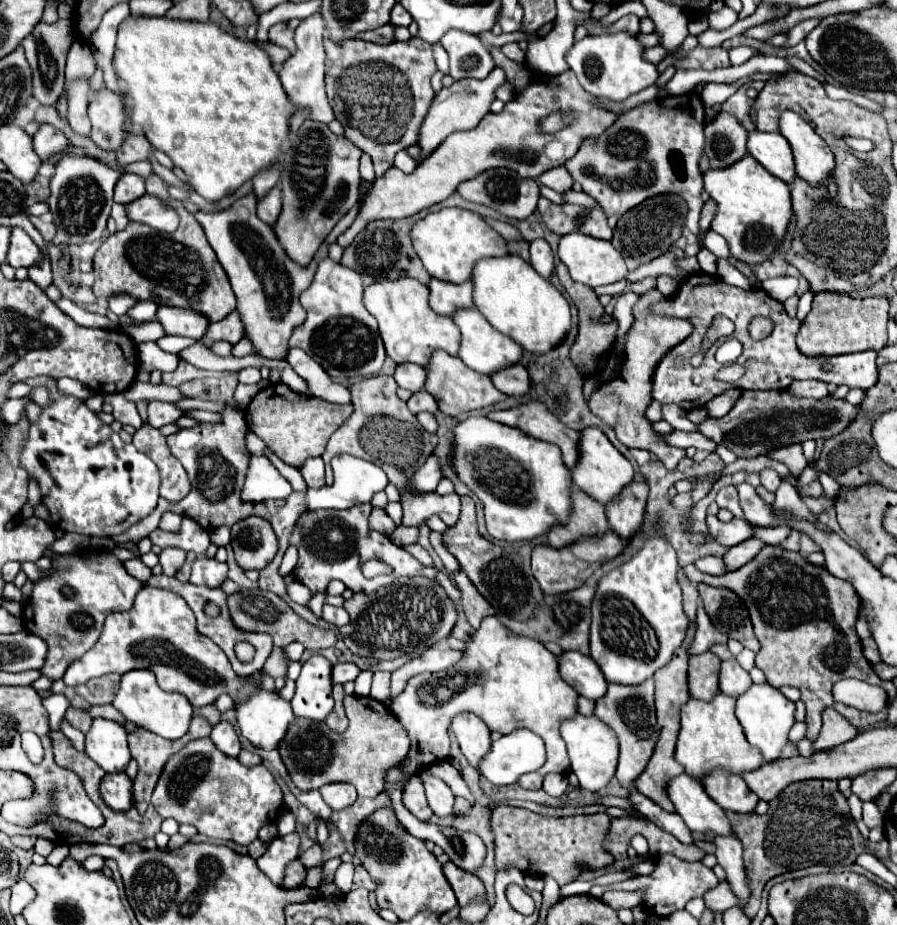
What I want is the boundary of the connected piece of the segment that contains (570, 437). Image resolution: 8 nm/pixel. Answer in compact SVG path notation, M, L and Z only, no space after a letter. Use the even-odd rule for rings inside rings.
M530 400L528 404L520 404L508 410L494 410L486 414L490 420L502 422L506 426L520 428L522 432L556 444L562 450L562 460L568 468L576 466L578 460L578 438L580 434L568 426L564 426L552 412L548 412L546 404L538 400Z

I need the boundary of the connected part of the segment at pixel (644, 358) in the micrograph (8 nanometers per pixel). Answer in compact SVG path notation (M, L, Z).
M654 288L646 294L642 294L640 300L634 304L632 312L634 312L636 320L626 336L626 348L622 352L620 372L612 382L596 386L596 390L588 398L588 406L590 406L592 414L602 418L606 424L610 424L616 430L616 436L622 444L626 444L628 448L642 448L642 450L656 454L660 462L666 466L666 470L674 472L678 462L686 456L685 450L676 448L676 446L668 446L662 440L662 436L652 428L650 420L646 418L646 408L654 400L652 398L652 374L654 374L656 366L660 364L660 358L664 358L664 354L668 354L668 350L672 350L672 346L680 344L692 332L692 324L688 324L688 320L666 318L666 316L656 316L656 314L648 312L650 304L660 302L664 298L666 296L662 296Z

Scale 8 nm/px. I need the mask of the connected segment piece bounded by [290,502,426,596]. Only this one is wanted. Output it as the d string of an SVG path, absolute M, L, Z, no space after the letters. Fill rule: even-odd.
M364 502L362 506L352 506L348 510L312 510L306 520L300 526L292 528L290 544L298 550L298 562L292 570L294 580L308 586L312 596L318 592L324 592L326 584L336 578L346 584L352 592L374 592L380 586L386 586L394 582L400 576L418 576L426 572L426 566L422 566L414 556L410 556L404 548L390 542L388 536L370 530L368 516L370 516L372 504ZM370 558L378 558L392 566L392 574L388 576L374 576L364 578L362 576L362 564Z

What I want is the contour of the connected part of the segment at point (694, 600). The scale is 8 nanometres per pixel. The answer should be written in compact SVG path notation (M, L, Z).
M682 572L678 574L678 580L680 580L682 592L684 592L684 612L690 618L690 622L696 626L696 610L698 610L698 604L700 604L698 590L696 590L694 584L690 584L690 580Z

